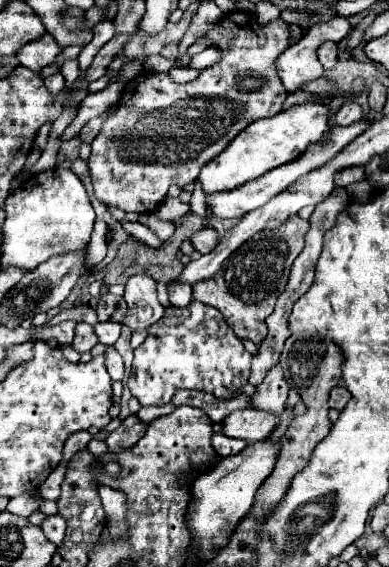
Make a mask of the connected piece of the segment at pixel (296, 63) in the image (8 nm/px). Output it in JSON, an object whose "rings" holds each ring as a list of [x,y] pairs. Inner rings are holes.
{"rings":[[[333,16],[329,22],[311,26],[309,32],[297,44],[289,46],[279,56],[277,70],[285,90],[297,92],[301,90],[303,84],[321,78],[323,66],[319,66],[315,58],[315,50],[319,42],[327,42],[331,40],[331,36],[347,36],[349,32],[351,32],[351,24],[341,16]]]}

